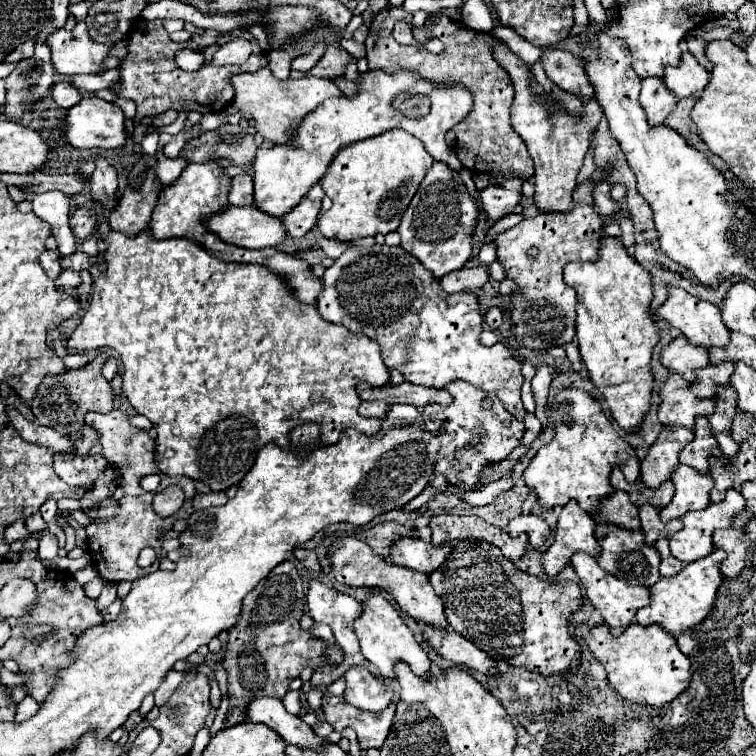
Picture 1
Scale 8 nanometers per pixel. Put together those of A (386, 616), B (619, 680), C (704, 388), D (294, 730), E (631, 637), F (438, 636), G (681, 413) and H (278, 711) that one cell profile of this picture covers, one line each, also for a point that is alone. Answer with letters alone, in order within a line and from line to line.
A
B E
C
D H
F
G

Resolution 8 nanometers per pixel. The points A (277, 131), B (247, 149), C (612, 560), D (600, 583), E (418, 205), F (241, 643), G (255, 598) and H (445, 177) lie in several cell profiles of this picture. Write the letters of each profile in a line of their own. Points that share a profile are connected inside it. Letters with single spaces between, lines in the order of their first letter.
A
B
C
D
E H
F G

